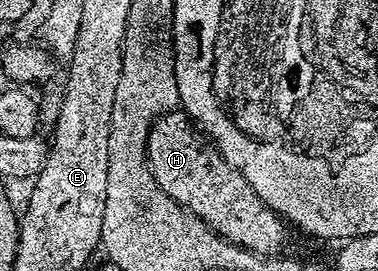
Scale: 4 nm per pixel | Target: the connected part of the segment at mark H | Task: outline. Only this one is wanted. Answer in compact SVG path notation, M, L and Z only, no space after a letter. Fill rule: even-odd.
M182 111L164 116L152 130L147 158L155 182L194 217L211 226L224 241L260 255L279 255L287 245L289 226L253 191L249 179L220 155L219 150Z

